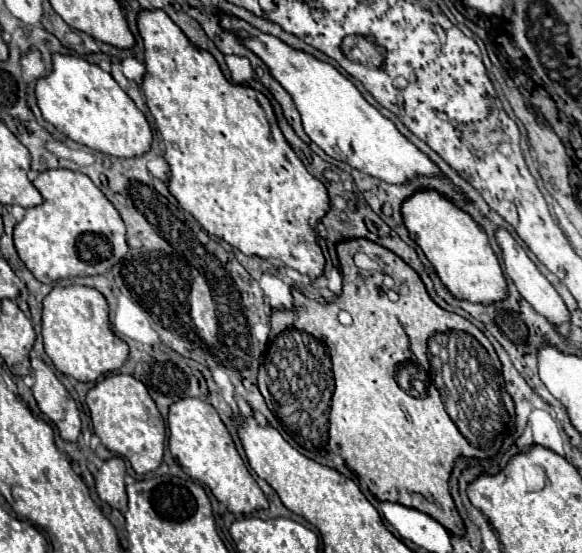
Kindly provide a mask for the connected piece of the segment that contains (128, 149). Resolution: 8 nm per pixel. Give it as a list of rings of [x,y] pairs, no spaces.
[[[52,54],[52,70],[44,78],[36,80],[36,104],[46,122],[50,122],[56,130],[60,130],[70,140],[84,144],[96,152],[110,154],[116,158],[132,158],[142,156],[150,150],[152,144],[152,130],[146,116],[136,108],[130,96],[116,84],[116,80],[104,72],[98,64],[86,62],[80,56],[68,54]]]

